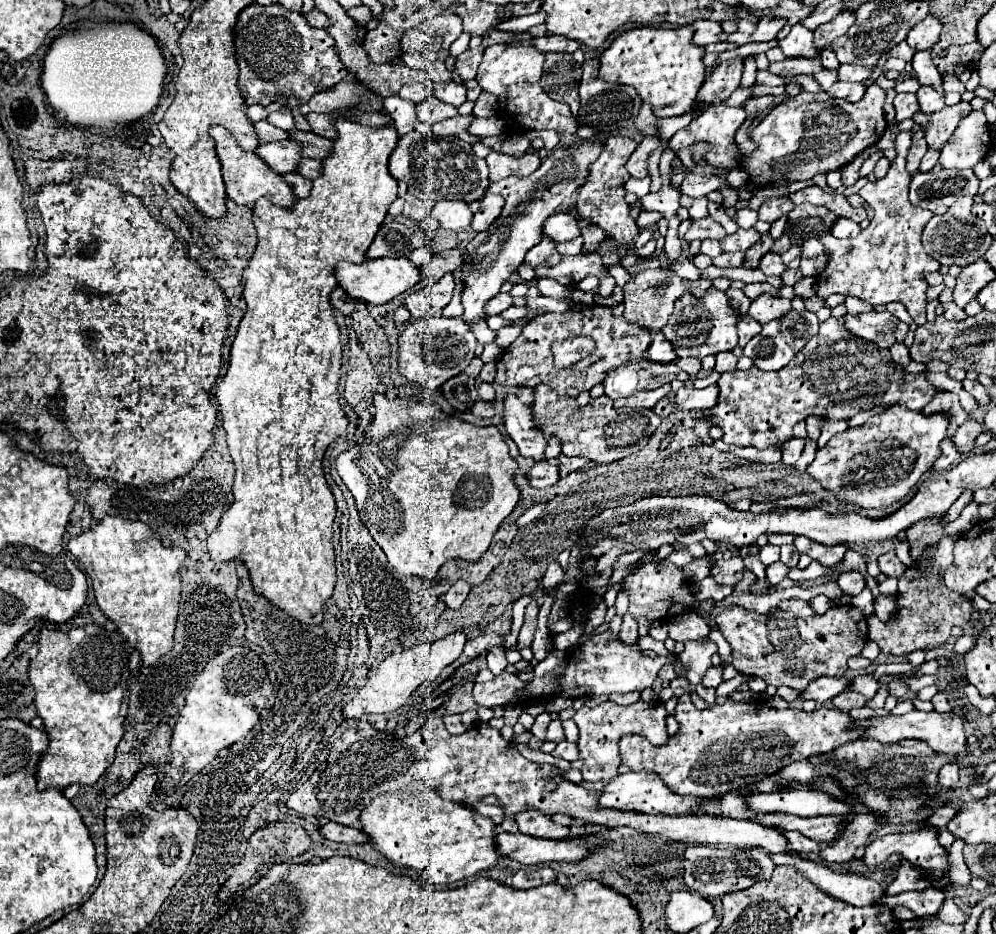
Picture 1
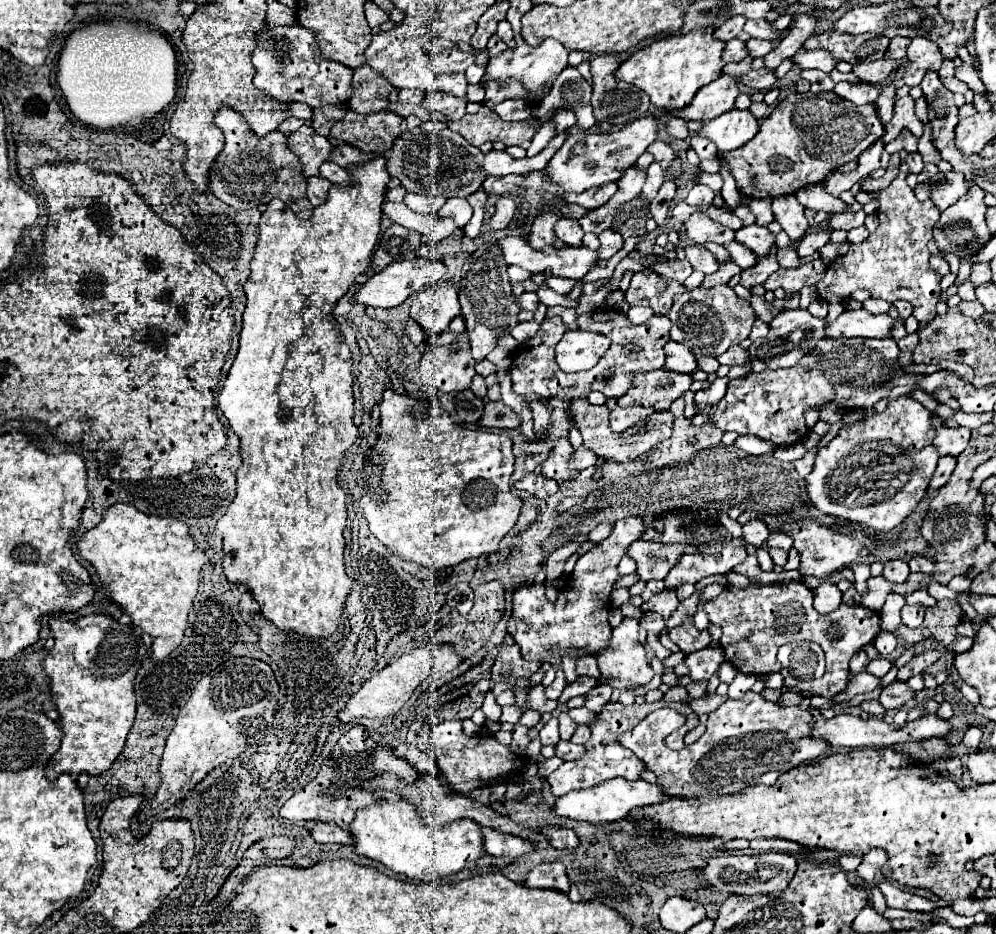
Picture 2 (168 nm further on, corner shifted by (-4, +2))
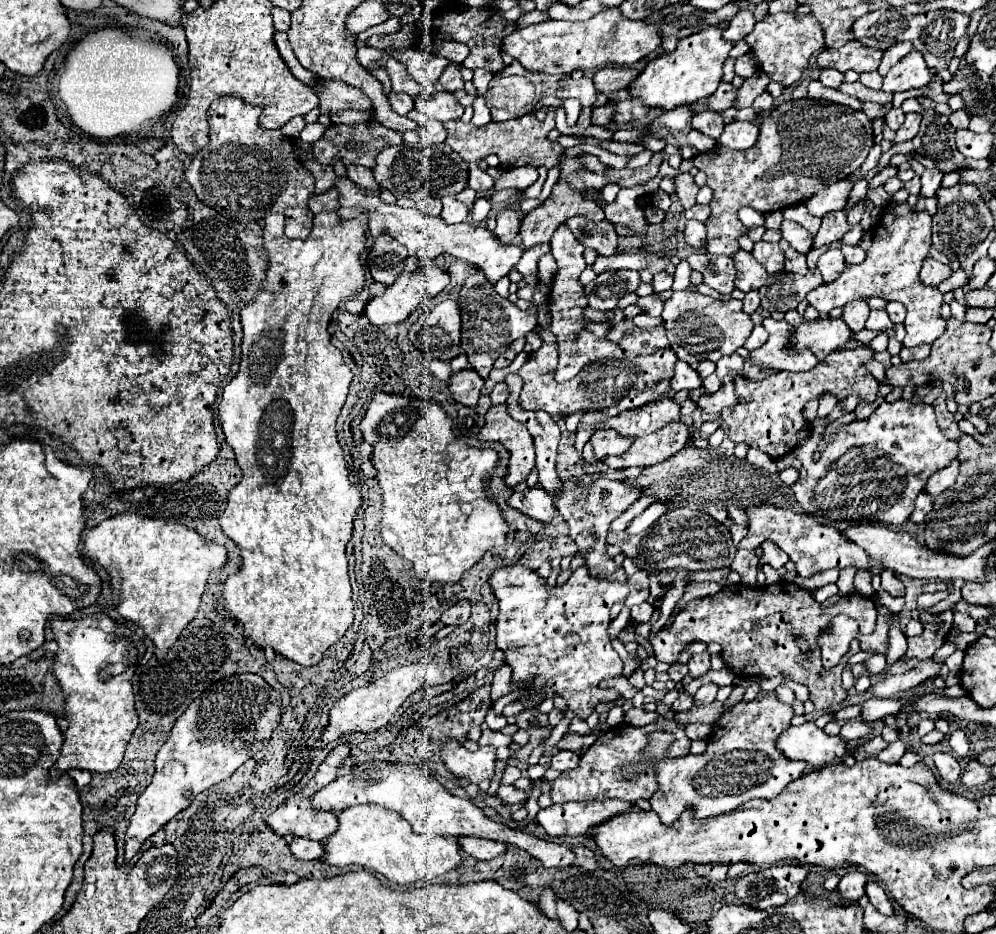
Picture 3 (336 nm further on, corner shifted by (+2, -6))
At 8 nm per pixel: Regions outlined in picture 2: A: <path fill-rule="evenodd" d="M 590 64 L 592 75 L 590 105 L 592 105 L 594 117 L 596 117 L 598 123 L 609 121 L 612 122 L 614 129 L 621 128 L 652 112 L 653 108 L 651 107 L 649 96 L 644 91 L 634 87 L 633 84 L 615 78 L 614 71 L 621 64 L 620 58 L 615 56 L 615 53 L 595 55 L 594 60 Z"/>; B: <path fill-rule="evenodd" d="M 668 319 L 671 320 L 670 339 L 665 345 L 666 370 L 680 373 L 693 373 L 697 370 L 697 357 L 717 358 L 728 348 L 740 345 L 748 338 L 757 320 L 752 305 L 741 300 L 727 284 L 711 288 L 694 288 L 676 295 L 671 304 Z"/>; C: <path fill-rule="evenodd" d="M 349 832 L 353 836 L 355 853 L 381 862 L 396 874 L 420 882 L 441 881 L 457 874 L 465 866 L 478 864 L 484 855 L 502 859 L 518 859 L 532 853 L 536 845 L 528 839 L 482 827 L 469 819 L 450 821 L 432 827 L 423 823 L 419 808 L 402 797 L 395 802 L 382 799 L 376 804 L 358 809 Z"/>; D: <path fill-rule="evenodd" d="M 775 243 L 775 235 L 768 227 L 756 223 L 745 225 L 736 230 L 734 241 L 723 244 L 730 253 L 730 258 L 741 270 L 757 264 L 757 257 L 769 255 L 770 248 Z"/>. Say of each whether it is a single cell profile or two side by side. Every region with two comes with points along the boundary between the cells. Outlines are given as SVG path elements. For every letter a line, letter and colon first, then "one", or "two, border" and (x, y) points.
A: one
B: two, border (671, 340), (673, 339), (684, 344), (696, 357)
C: two, border (483, 827), (483, 848), (487, 854)
D: two, border (734, 241), (747, 247), (756, 257)

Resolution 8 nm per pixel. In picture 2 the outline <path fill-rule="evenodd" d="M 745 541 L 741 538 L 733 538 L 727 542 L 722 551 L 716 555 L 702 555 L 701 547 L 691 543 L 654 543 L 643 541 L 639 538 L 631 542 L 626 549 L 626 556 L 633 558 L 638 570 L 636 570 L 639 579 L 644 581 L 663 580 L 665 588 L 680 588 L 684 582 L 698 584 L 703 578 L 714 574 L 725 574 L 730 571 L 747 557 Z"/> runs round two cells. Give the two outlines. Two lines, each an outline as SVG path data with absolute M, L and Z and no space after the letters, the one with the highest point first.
M733 538L716 555L687 553L678 556L676 564L670 568L663 579L665 588L680 588L684 582L698 584L703 578L714 574L725 574L747 557L745 541Z
M639 538L631 542L626 556L633 558L639 579L644 581L663 580L670 568L676 564L678 556L687 553L700 553L701 547L691 543L654 543Z

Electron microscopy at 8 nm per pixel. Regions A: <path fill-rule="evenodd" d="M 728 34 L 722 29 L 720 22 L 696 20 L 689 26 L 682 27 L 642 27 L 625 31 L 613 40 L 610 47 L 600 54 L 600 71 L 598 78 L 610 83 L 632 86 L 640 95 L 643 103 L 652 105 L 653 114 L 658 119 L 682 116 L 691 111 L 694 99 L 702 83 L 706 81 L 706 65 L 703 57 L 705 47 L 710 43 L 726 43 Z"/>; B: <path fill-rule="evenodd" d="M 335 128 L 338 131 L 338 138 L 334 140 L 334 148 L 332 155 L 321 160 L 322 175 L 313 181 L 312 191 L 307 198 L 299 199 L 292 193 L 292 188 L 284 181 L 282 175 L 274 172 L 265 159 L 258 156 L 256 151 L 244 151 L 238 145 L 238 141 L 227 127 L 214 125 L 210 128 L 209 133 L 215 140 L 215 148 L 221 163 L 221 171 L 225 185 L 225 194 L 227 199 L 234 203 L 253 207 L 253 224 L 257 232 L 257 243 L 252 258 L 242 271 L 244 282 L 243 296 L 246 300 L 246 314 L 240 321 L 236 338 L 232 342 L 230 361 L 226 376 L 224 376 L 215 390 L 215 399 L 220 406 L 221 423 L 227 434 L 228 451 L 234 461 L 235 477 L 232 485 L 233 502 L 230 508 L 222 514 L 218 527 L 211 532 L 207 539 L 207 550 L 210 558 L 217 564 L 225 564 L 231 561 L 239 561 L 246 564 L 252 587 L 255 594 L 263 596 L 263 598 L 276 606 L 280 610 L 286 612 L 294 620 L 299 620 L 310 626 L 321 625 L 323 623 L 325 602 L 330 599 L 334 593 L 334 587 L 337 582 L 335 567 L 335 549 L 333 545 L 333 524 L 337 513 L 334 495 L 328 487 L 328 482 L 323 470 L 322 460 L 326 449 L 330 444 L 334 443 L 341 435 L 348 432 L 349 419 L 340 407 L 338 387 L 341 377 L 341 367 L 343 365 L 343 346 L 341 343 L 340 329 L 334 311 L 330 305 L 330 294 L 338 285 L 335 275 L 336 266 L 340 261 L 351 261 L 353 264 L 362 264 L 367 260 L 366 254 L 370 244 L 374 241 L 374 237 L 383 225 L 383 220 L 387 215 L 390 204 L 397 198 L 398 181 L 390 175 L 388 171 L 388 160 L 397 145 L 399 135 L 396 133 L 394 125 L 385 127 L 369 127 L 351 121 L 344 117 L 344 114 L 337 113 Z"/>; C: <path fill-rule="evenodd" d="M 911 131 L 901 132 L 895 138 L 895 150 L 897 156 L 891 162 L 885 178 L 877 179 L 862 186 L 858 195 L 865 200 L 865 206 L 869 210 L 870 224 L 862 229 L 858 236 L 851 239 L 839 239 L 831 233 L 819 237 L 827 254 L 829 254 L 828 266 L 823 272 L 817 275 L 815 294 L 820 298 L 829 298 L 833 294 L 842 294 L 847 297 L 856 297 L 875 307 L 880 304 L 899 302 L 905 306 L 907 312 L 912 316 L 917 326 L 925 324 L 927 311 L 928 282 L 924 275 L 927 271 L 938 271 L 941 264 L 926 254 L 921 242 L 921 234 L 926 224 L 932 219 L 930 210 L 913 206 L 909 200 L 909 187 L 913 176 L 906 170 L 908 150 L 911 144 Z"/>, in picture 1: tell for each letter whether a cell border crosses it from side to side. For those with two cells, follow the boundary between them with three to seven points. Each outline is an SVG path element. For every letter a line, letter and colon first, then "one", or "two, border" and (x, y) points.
A: two, border (690, 26), (694, 31), (692, 41), (698, 45), (705, 46)
B: two, border (298, 198), (291, 207), (282, 207), (265, 197), (260, 197), (253, 206)
C: one

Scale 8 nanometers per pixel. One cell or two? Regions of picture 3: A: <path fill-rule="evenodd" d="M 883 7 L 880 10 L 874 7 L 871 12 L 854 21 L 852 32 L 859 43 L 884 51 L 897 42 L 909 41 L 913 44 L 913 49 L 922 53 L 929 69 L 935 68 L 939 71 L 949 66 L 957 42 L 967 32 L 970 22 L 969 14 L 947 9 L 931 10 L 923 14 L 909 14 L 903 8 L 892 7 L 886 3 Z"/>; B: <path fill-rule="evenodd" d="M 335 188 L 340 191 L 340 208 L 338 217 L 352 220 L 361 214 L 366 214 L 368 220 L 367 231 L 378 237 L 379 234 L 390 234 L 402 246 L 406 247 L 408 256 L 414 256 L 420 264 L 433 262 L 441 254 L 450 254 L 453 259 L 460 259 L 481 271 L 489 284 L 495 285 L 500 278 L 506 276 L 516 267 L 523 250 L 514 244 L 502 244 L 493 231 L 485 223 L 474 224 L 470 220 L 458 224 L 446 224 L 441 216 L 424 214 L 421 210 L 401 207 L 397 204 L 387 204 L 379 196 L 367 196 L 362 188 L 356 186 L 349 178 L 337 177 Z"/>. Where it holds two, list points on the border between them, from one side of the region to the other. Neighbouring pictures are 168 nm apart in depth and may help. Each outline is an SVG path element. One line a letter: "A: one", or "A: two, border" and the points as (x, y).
A: one
B: one

